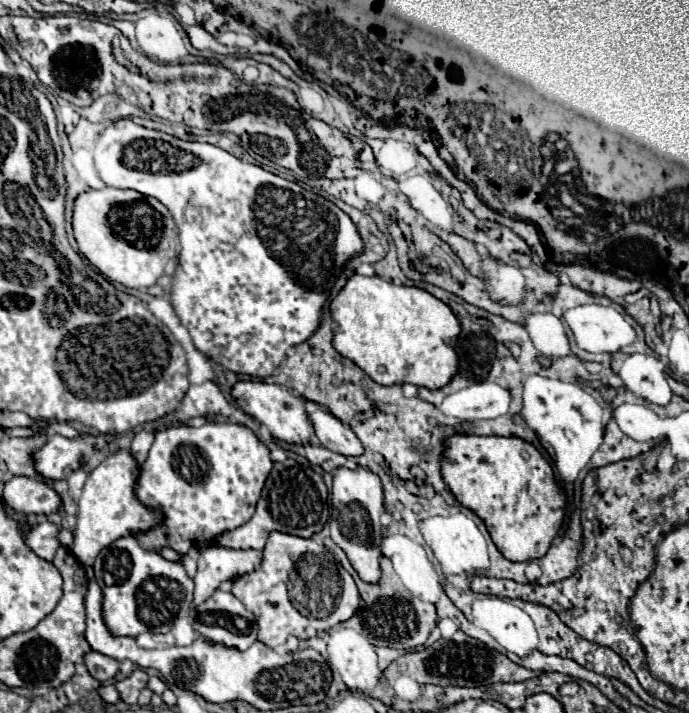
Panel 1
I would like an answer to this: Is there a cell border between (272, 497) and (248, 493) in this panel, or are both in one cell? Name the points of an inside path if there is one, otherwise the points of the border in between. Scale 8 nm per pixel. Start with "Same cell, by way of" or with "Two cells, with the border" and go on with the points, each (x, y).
Two cells, with the border (216, 537), (219, 537), (223, 532), (243, 526), (253, 517), (253, 514), (256, 512), (256, 505), (263, 491), (263, 486), (273, 469), (274, 463)

